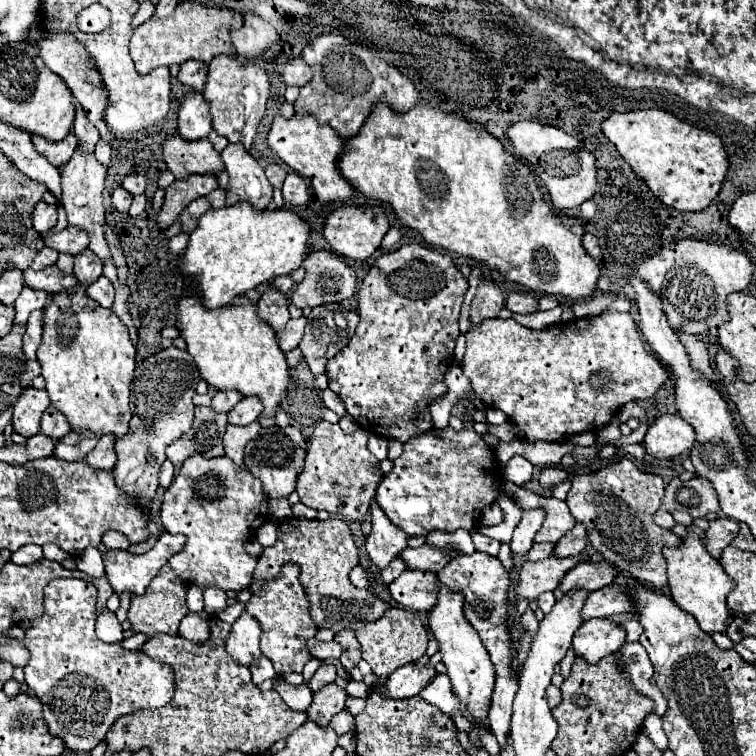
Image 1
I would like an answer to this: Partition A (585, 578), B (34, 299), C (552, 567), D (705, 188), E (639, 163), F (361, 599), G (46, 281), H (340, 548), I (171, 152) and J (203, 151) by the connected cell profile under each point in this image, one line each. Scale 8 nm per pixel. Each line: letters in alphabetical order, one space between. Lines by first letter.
A
B
C
D E
F H
G
I J

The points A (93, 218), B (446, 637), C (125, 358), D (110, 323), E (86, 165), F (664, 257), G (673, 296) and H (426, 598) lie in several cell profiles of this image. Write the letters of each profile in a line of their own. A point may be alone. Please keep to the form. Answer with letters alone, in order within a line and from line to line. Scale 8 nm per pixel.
A E
B
C D
F
G
H

